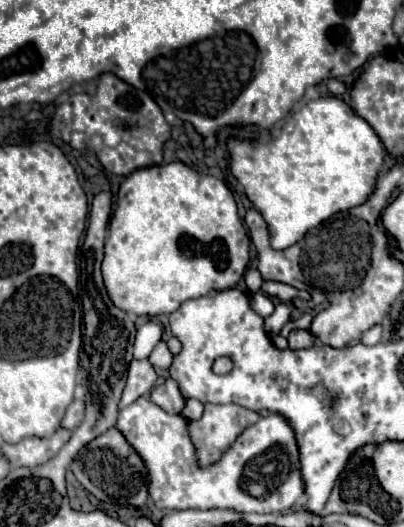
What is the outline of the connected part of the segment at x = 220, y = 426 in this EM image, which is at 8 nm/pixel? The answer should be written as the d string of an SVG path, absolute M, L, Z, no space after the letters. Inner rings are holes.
M204 404L204 416L196 422L188 424L192 440L196 440L196 456L200 456L200 464L214 464L220 458L220 452L236 440L236 436L250 424L254 424L260 416L254 410L242 408L238 404Z

